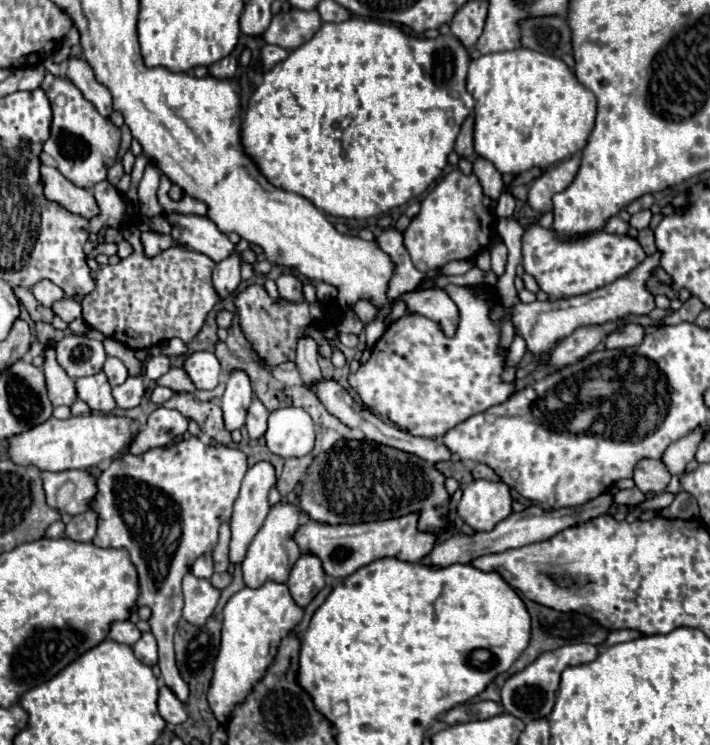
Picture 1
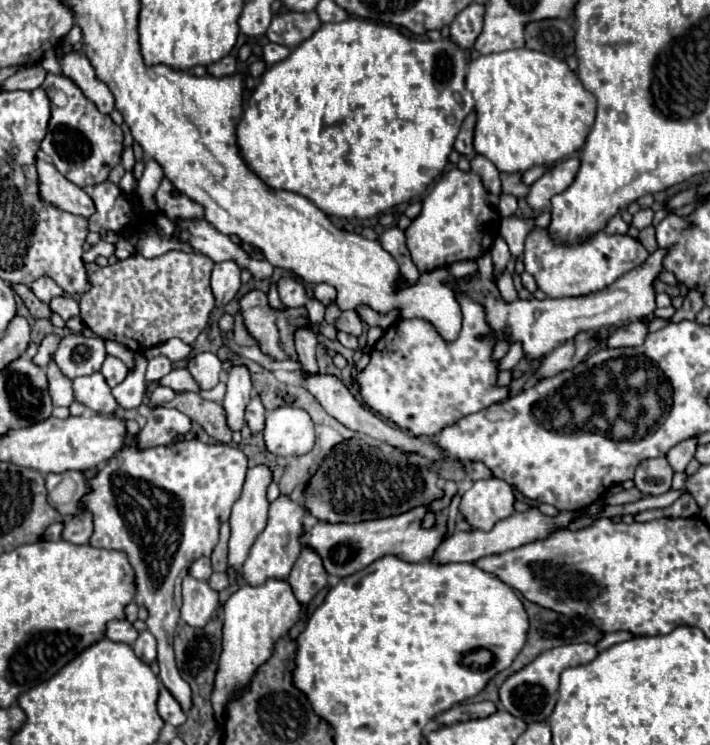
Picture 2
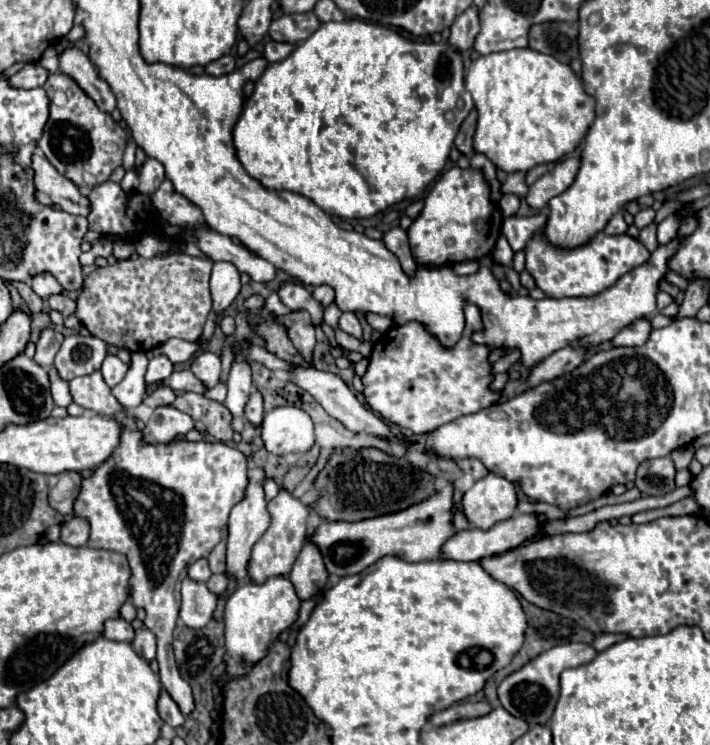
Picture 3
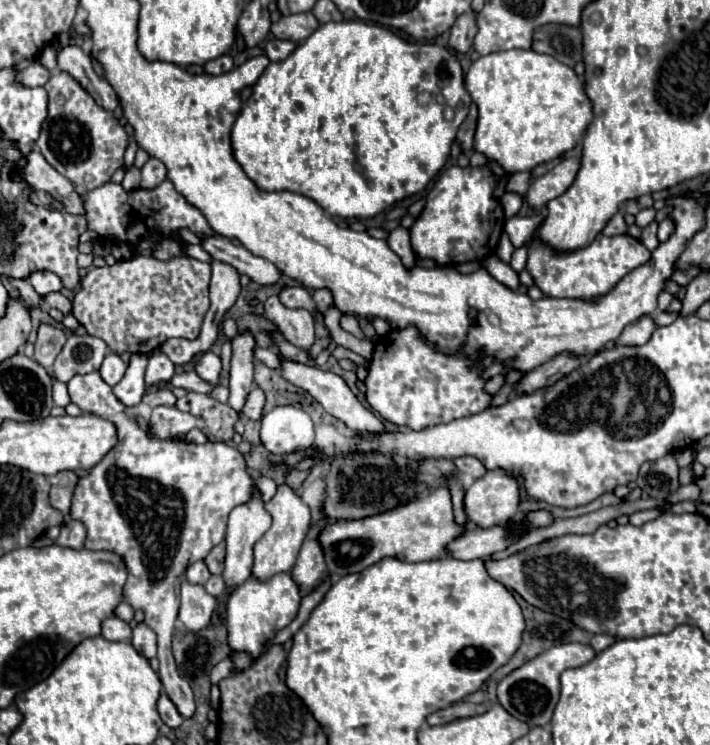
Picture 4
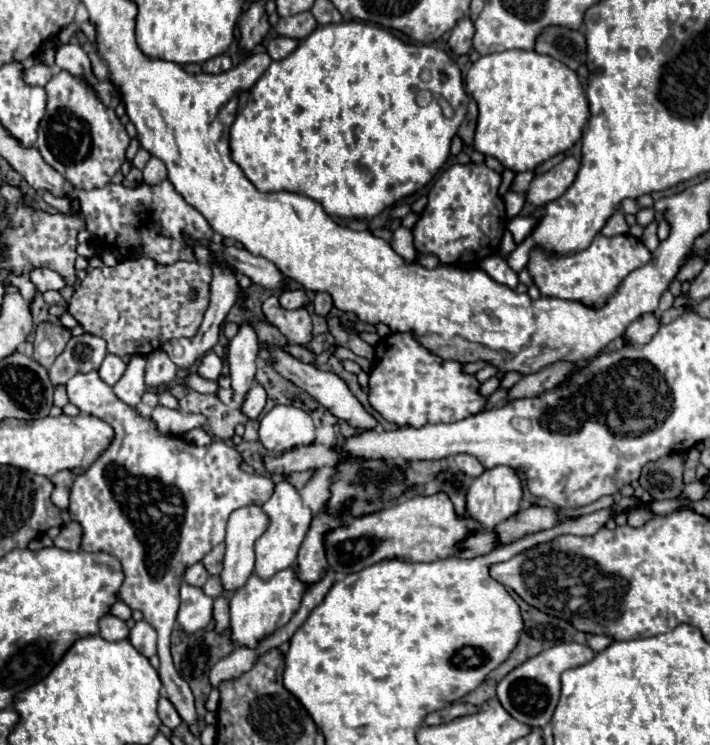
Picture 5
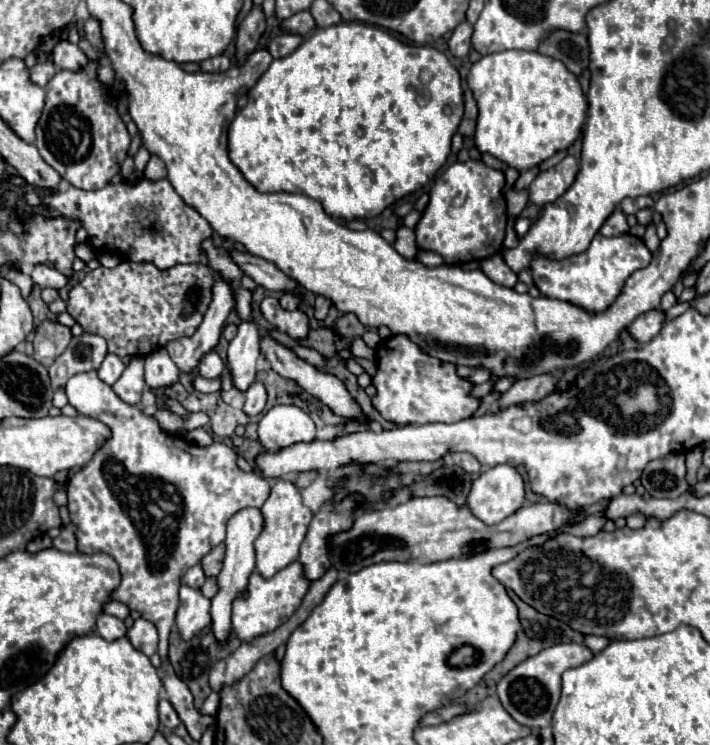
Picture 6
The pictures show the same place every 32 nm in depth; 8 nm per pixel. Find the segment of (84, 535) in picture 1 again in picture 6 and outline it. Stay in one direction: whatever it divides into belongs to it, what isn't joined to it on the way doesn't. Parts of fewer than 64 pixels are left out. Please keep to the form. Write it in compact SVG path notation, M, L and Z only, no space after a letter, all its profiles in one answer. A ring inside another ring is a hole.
M74 524L62 526L60 534L54 538L54 548L62 552L76 552L76 526Z

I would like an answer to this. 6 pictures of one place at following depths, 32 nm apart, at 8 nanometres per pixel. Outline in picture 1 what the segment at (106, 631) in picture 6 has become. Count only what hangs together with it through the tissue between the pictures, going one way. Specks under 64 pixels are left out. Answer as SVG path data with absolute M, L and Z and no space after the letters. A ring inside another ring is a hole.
M124 620L124 622L114 622L112 628L110 628L110 638L120 642L120 644L128 644L128 646L134 646L136 640L140 640L142 632L136 628L136 624L132 624L130 620Z

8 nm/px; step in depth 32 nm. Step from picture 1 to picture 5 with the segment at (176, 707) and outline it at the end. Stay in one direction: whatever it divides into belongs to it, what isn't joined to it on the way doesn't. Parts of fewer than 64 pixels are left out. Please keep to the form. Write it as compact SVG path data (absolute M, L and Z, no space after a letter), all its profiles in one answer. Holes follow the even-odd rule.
M164 696L158 700L158 714L160 714L162 724L166 724L168 728L176 728L182 722L182 718L178 716L174 704L168 698L164 698Z

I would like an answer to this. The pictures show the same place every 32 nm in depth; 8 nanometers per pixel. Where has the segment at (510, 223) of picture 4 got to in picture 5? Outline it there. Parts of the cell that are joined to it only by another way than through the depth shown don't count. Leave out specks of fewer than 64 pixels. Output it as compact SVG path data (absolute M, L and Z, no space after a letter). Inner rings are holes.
M514 216L512 220L508 220L506 230L512 234L514 242L520 244L520 242L524 242L524 238L530 236L530 232L536 226L536 222L538 222L538 218L534 218L534 216Z

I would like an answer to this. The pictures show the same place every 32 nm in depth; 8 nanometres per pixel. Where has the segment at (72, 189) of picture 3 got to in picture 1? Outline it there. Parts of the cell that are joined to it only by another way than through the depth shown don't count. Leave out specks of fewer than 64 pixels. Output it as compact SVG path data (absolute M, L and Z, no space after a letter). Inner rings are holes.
M42 164L42 178L44 178L44 196L48 200L56 200L66 210L80 214L84 218L94 218L100 214L100 208L96 204L96 198L90 190L74 186L70 180L66 180L56 168Z

